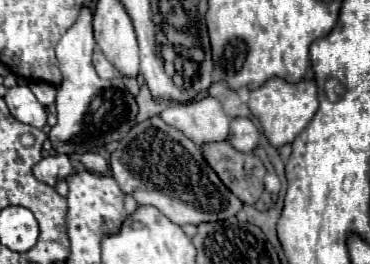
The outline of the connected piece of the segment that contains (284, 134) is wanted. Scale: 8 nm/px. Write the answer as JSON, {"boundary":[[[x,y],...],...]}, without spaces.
{"boundary":[[[271,77],[261,87],[253,89],[251,97],[249,97],[249,109],[261,121],[265,137],[275,147],[281,147],[285,143],[293,143],[293,139],[313,119],[317,107],[319,107],[319,101],[317,101],[317,83],[313,79],[301,79],[299,83],[289,83],[285,79]]]}

